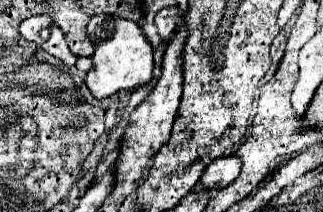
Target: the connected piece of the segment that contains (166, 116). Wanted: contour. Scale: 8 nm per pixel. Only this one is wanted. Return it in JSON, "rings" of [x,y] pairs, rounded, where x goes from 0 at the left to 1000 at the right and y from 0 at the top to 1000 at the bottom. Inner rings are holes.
{"rings":[[[557,104],[557,142],[545,151],[545,170],[526,189],[508,283],[502,283],[502,358],[489,368],[489,396],[477,406],[477,425],[464,434],[464,453],[409,528],[402,547],[402,585],[390,594],[384,651],[378,651],[378,689],[372,689],[372,736],[359,755],[359,868],[372,858],[396,858],[402,887],[421,887],[458,821],[471,764],[477,764],[477,726],[495,708],[495,689],[526,651],[526,613],[533,613],[533,575],[551,519],[551,481],[563,453],[563,208],[576,189],[576,151],[563,132]]]}

